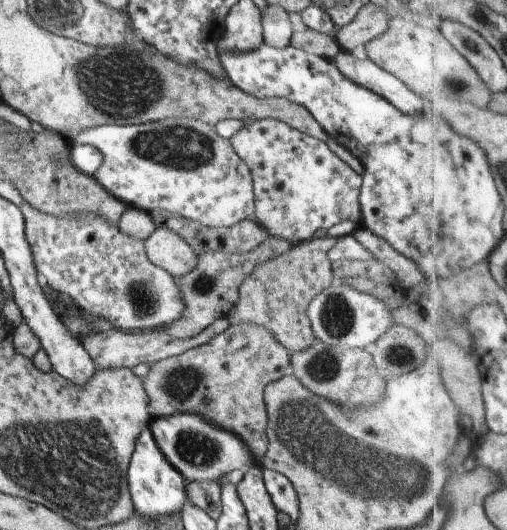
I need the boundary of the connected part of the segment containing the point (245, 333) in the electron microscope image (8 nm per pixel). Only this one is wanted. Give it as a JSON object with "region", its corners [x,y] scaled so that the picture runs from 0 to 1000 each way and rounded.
{"region":[[[505,609],[452,611],[404,651],[302,683],[280,725],[298,789],[353,777],[389,781],[462,817],[493,847],[505,877],[525,853],[521,730],[570,704],[570,664],[540,632]]]}

